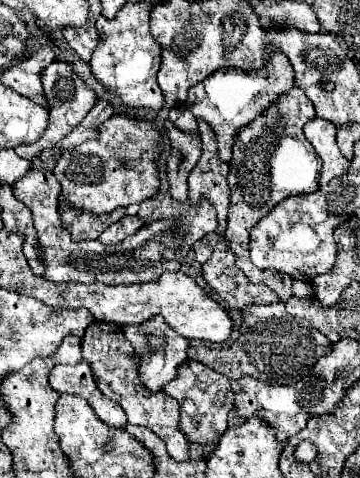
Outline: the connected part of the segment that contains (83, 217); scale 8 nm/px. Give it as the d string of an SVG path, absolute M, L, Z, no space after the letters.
M68 201L60 203L60 219L64 227L70 231L74 241L86 241L86 239L98 239L104 229L114 225L126 215L124 209L112 211L110 215L94 215L84 209L72 207Z

